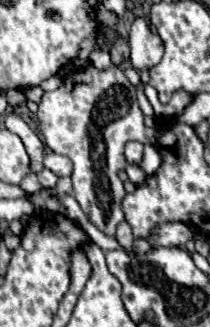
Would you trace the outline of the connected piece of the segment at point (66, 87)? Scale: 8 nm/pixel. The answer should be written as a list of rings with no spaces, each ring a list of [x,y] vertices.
[[[92,64],[80,68],[54,92],[44,92],[38,104],[38,120],[44,142],[56,152],[72,160],[72,186],[80,208],[90,222],[108,236],[114,236],[116,226],[124,220],[122,200],[126,196],[118,172],[126,168],[126,142],[158,144],[156,130],[144,124],[136,88],[128,82],[118,66],[98,70]]]

